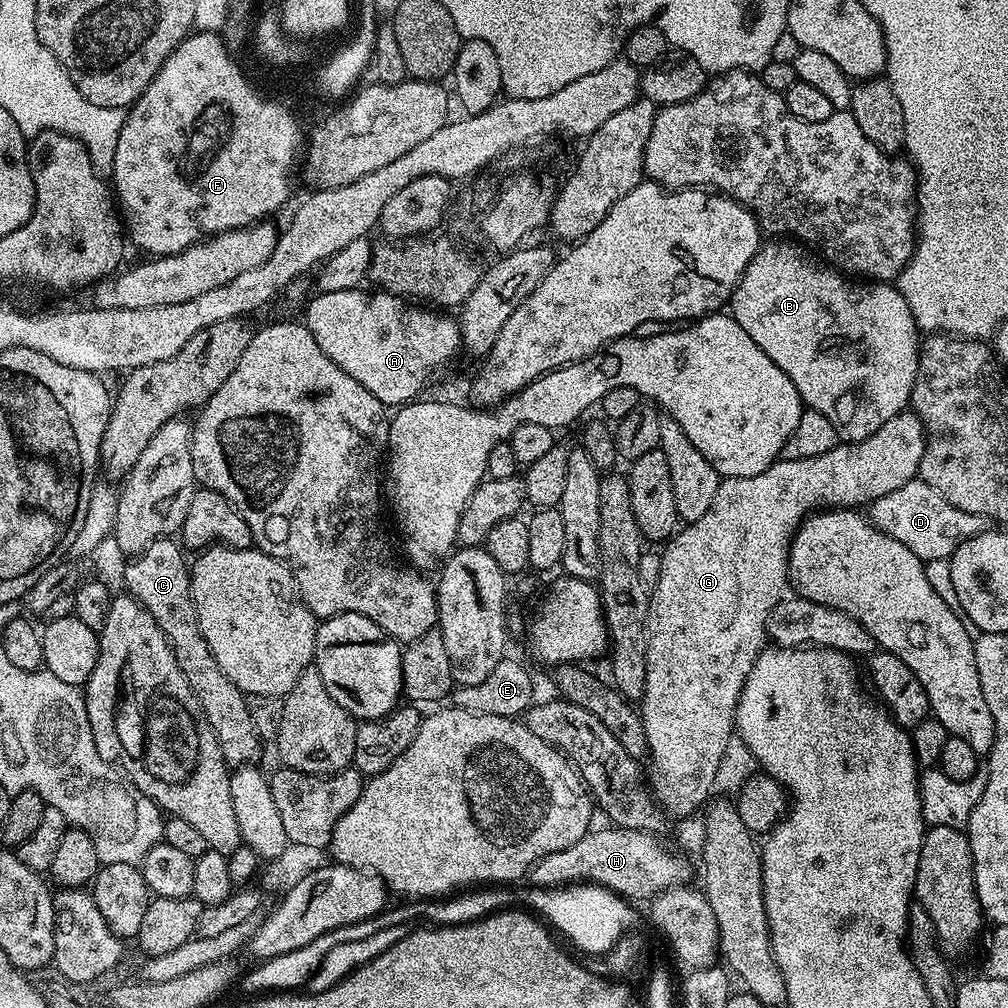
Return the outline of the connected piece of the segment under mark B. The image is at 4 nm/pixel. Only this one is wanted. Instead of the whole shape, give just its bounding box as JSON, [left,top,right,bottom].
[730,243,922,441]

